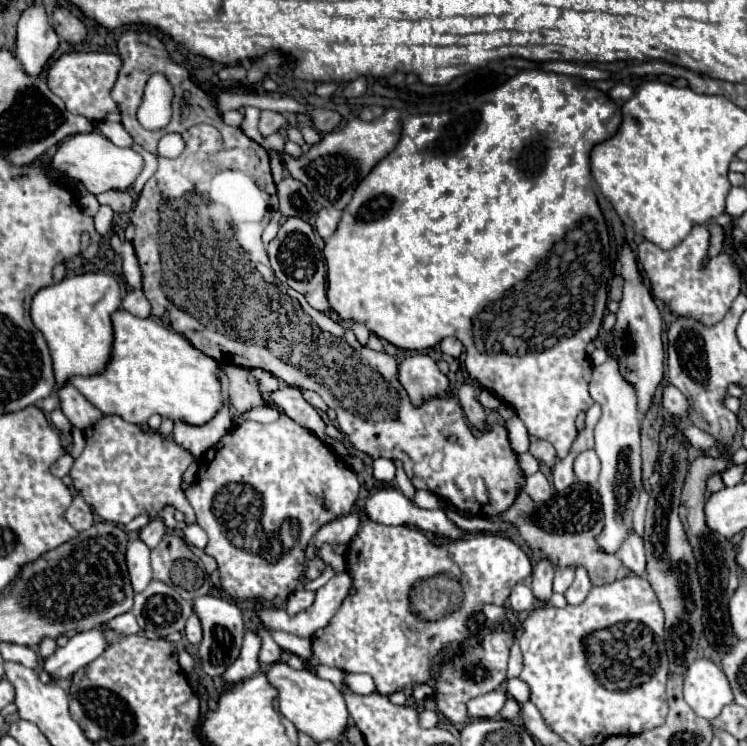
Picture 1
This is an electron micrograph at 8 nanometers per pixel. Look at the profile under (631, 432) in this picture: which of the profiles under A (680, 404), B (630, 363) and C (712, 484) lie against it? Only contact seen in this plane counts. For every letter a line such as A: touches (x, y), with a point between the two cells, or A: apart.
A: apart
B: touches (627, 381)
C: apart

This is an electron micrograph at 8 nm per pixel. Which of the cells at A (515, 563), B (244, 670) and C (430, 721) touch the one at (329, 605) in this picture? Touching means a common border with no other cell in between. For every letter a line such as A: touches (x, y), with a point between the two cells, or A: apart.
A: touches (340, 605)
B: apart
C: apart

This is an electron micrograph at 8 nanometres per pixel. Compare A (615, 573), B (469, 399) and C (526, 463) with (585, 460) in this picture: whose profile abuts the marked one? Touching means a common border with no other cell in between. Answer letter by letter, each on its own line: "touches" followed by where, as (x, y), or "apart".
A: touches (585, 483)
B: apart
C: apart

